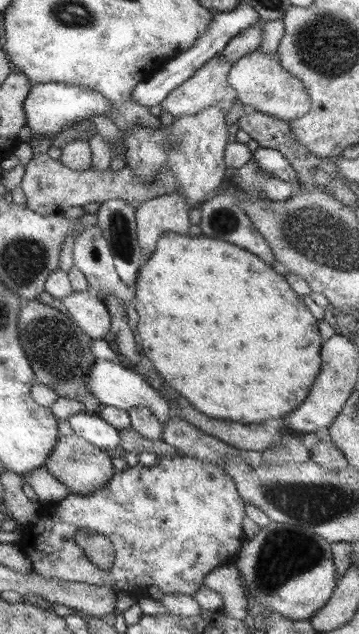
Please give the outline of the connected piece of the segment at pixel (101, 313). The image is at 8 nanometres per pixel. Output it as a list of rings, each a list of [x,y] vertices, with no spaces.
[[[90,291],[73,292],[62,300],[68,315],[86,336],[103,339],[111,331],[111,316],[104,301]]]

